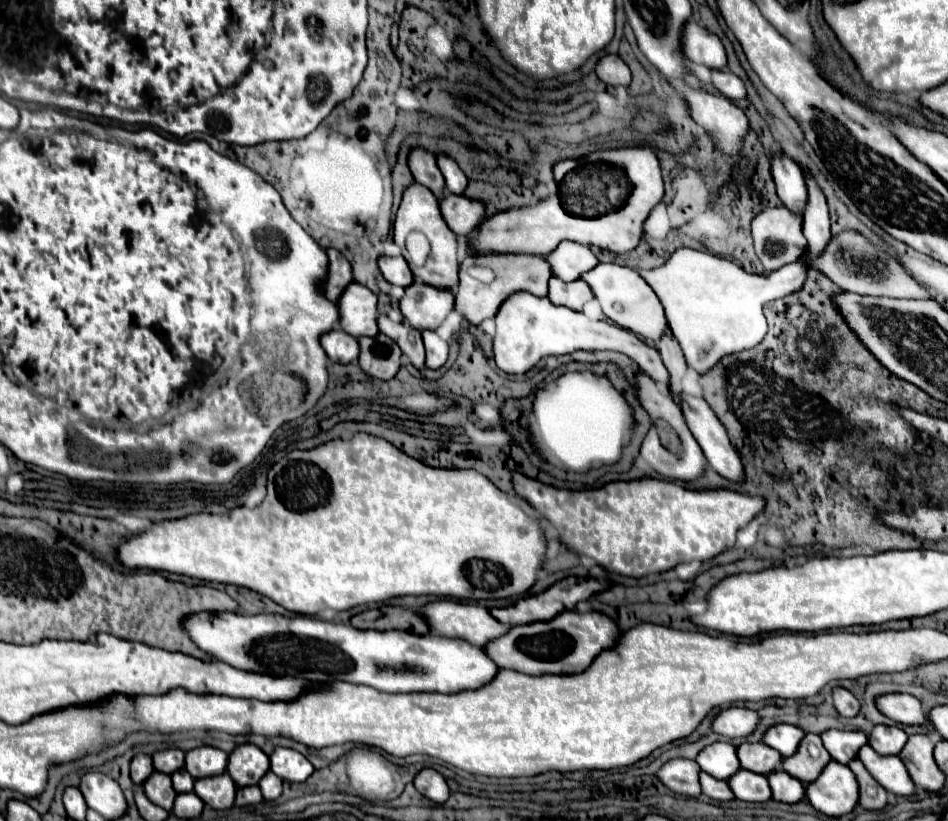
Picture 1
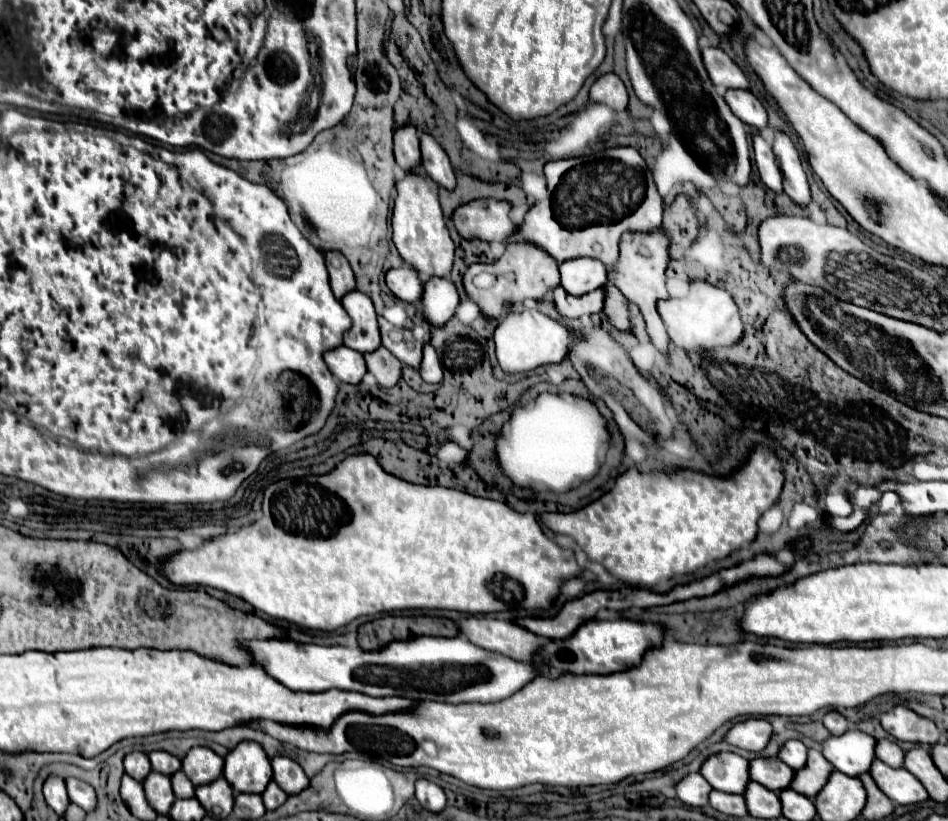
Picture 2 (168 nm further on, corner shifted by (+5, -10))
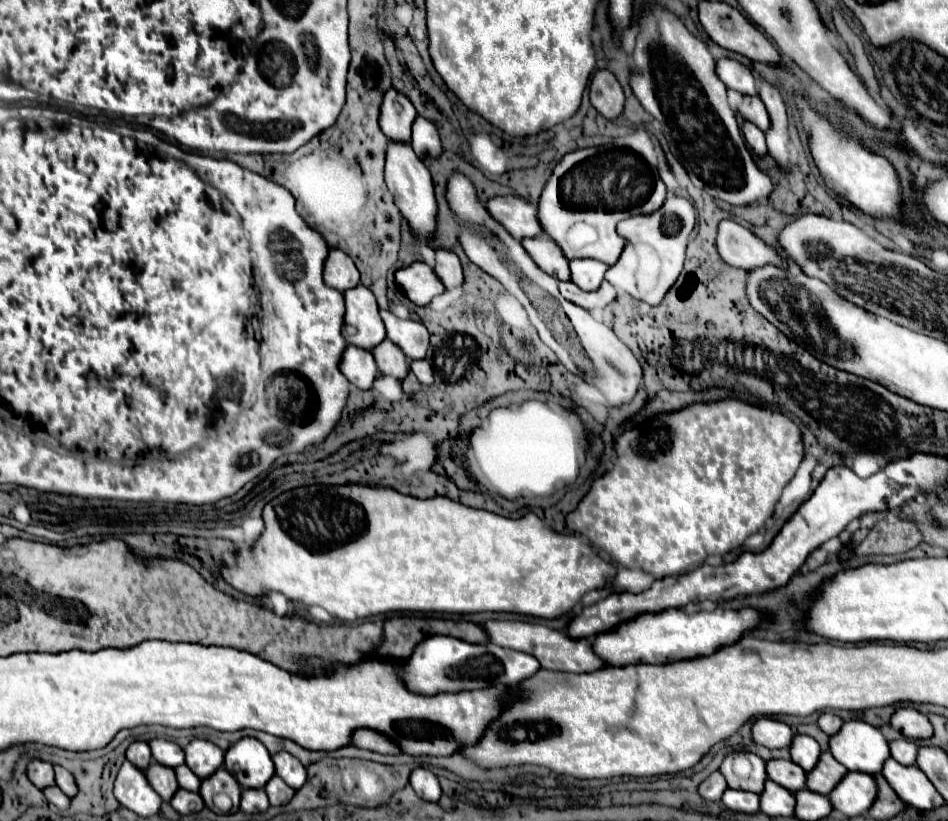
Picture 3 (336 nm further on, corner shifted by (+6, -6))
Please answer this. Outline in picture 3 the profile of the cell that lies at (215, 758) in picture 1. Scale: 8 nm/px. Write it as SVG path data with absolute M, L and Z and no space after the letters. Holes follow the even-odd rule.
M192 740L186 746L186 766L202 780L224 764L224 752L208 740Z

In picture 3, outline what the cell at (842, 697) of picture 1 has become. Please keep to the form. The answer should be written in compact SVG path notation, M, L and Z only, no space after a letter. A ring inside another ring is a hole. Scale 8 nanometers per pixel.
M820 714L818 718L818 726L828 734L836 734L840 728L842 728L842 720L836 716L836 714Z

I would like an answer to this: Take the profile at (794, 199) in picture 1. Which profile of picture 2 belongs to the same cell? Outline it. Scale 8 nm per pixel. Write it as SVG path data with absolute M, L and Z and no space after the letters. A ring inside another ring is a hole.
M753 134L753 154L755 154L755 164L759 168L761 180L773 190L773 192L783 192L781 184L781 170L777 166L777 160L773 156L771 144L767 144L761 134Z

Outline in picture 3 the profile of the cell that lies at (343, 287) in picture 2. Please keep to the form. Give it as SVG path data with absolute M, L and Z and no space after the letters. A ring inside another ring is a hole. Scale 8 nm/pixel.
M332 248L324 262L324 282L334 290L344 292L360 284L360 274L348 254L338 248Z

